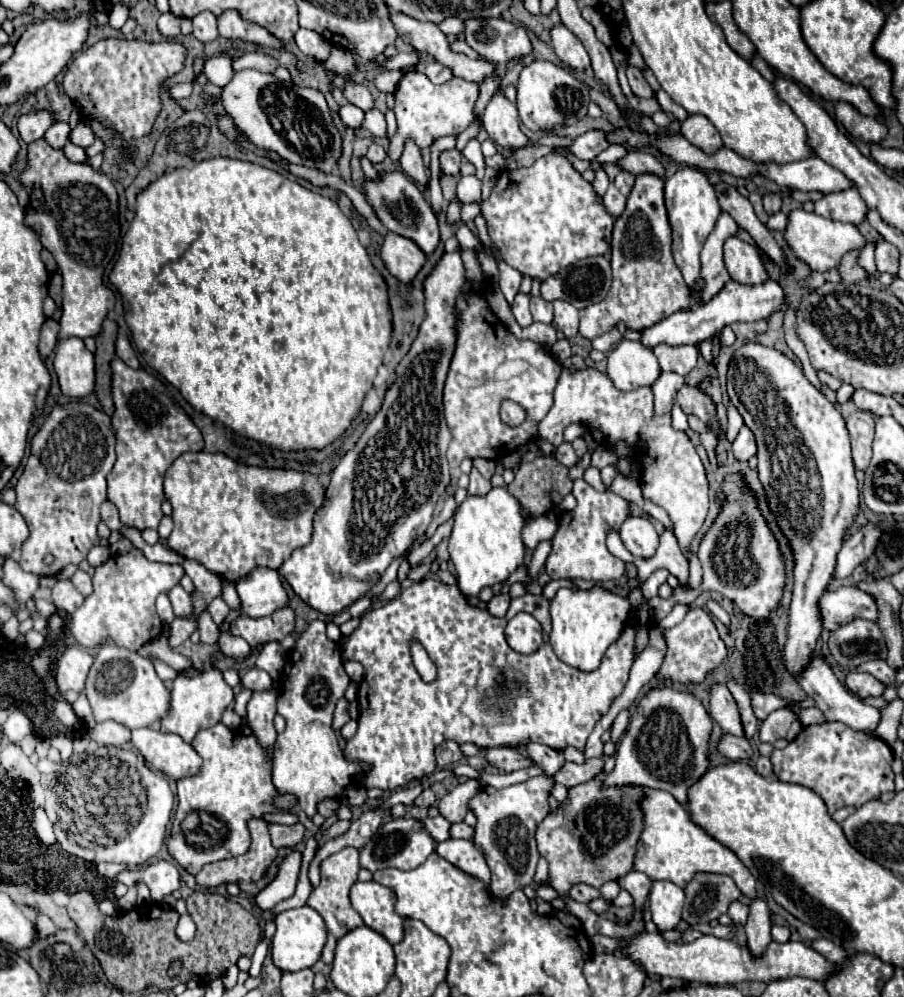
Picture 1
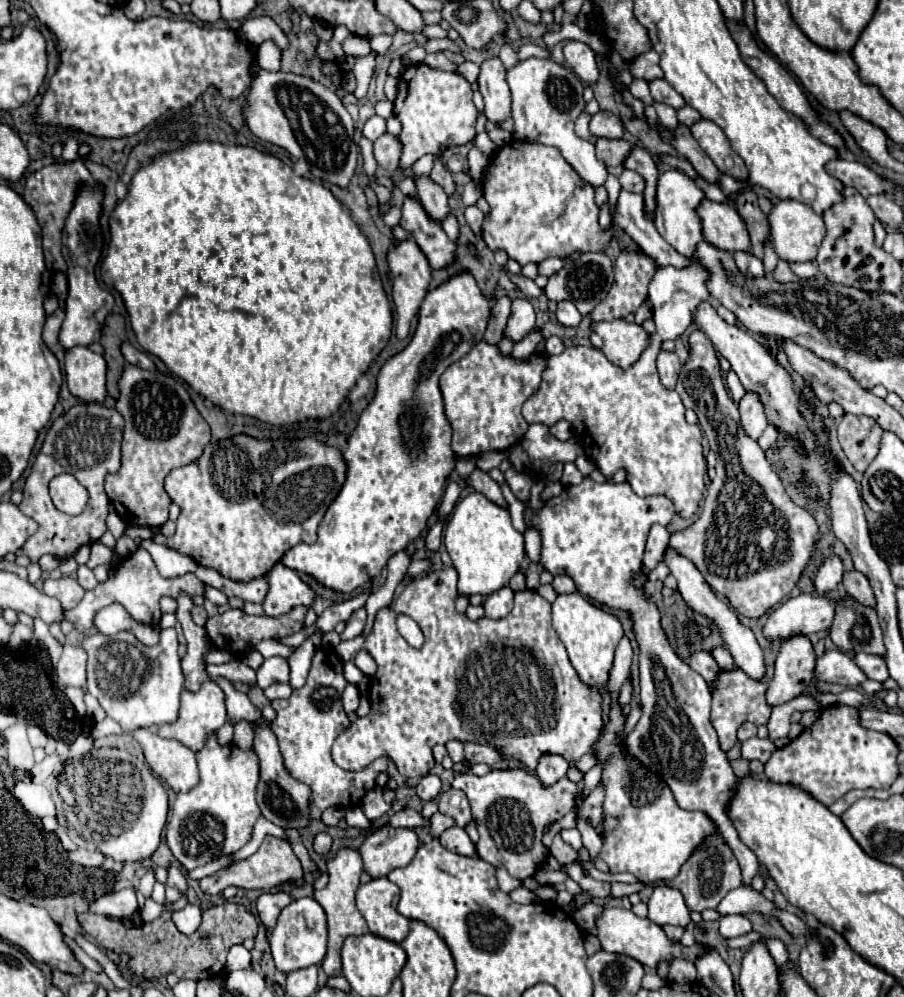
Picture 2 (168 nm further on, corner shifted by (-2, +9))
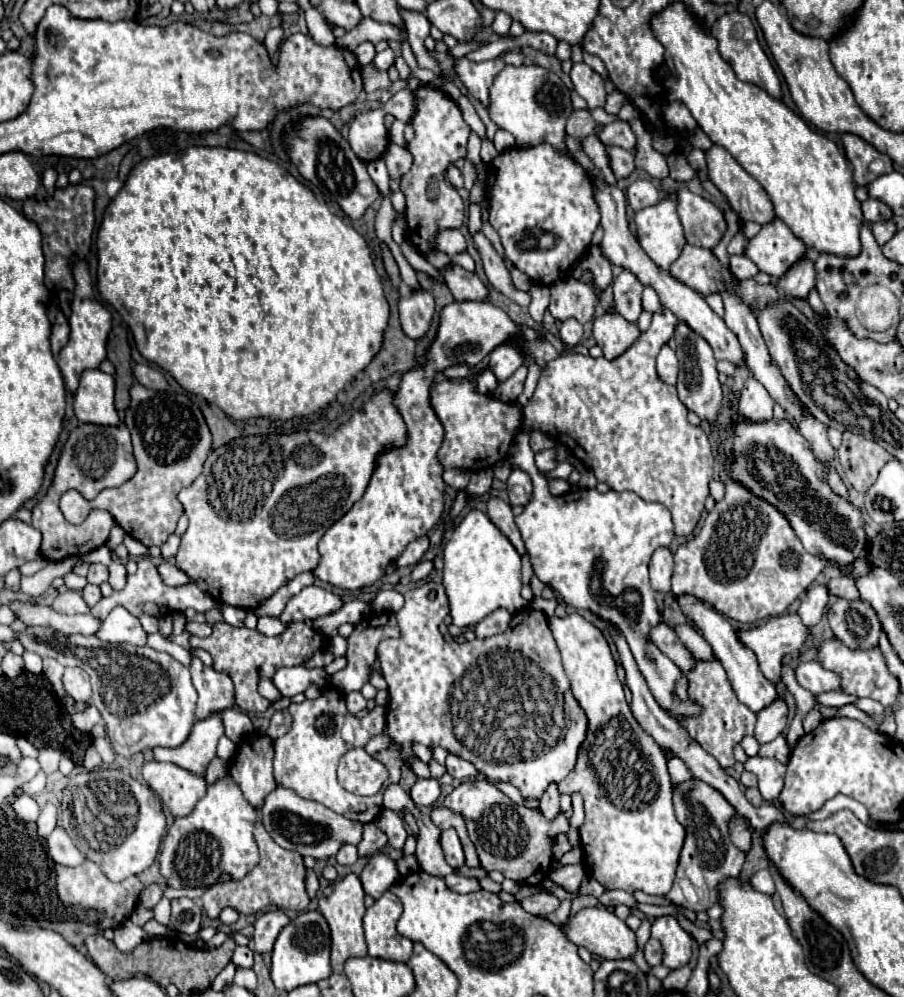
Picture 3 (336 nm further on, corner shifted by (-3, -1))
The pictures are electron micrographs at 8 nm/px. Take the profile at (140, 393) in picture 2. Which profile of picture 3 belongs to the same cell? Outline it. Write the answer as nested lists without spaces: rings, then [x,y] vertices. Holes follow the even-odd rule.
[[[139,382],[131,388],[131,406],[125,412],[125,424],[133,438],[137,474],[117,486],[103,490],[91,504],[109,512],[115,522],[135,540],[151,546],[161,546],[177,526],[183,506],[177,498],[181,488],[187,488],[201,474],[203,462],[211,450],[211,432],[195,402],[185,394],[155,392]]]

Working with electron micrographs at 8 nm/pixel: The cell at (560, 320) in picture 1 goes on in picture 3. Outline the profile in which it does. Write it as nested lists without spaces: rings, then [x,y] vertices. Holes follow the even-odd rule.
[[[569,318],[569,320],[565,320],[565,322],[561,324],[559,338],[561,338],[561,342],[563,342],[563,348],[565,348],[565,350],[571,350],[571,348],[575,348],[575,346],[579,344],[579,340],[583,338],[583,326],[581,326],[577,320]]]

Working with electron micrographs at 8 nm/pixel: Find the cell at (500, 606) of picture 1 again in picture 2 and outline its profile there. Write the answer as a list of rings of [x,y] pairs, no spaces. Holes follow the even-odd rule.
[[[504,586],[496,592],[492,592],[490,596],[486,596],[486,600],[484,600],[486,616],[488,618],[504,618],[512,610],[512,598],[514,598],[514,592],[510,586]]]

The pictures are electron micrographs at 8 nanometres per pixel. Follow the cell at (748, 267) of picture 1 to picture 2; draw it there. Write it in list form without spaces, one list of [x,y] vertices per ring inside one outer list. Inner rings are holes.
[[[704,200],[700,204],[700,218],[706,242],[732,254],[738,250],[752,254],[746,224],[732,206]]]

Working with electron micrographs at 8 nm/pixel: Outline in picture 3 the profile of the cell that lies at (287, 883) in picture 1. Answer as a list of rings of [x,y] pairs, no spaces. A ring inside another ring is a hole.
[[[281,910],[267,912],[257,918],[255,922],[255,934],[253,934],[253,948],[259,954],[267,954],[273,950],[273,944],[279,936],[279,932],[289,924],[289,918]]]

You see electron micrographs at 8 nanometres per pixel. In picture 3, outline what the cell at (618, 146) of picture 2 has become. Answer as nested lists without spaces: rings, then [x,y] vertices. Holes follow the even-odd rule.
[[[589,134],[587,138],[581,140],[583,144],[583,150],[587,152],[587,156],[593,160],[593,164],[601,170],[601,176],[603,176],[603,182],[609,184],[609,186],[617,186],[617,178],[613,176],[611,168],[609,168],[609,158],[605,154],[605,146],[603,142],[595,136],[595,134]]]

